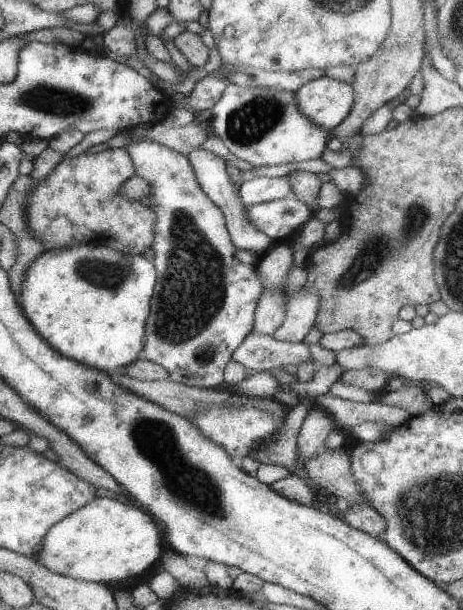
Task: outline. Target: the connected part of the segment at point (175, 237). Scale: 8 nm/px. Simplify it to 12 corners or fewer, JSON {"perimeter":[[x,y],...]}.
{"perimeter":[[140,138],[145,359],[217,388],[264,290],[188,156]]}

